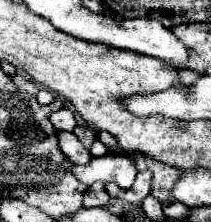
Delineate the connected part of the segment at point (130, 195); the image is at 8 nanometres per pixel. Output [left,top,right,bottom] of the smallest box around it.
[107,170,151,202]

